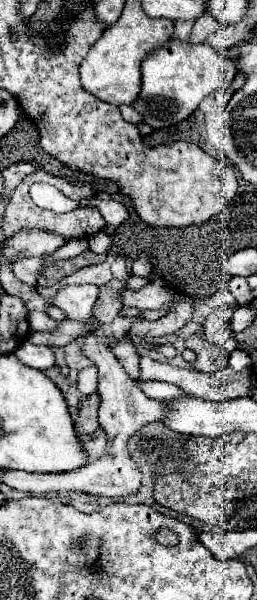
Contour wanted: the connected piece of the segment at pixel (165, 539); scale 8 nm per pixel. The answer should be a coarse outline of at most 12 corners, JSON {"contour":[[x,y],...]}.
{"contour":[[160,529],[156,541],[172,547],[178,543],[178,535],[170,529]]}

